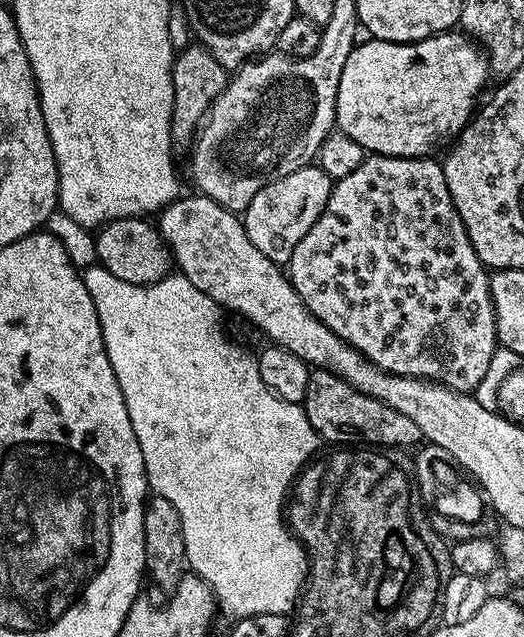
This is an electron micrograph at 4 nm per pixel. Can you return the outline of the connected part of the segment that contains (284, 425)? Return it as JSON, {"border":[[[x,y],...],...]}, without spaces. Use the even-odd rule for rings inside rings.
{"border":[[[92,267],[83,269],[83,278],[85,287],[89,287],[89,299],[93,299],[93,307],[97,307],[97,323],[101,327],[103,350],[109,359],[109,367],[113,367],[113,375],[117,375],[121,399],[125,399],[125,415],[129,415],[129,427],[133,427],[133,439],[141,455],[143,480],[150,488],[165,495],[165,500],[173,506],[177,515],[177,535],[182,556],[204,573],[215,589],[224,594],[227,592],[247,613],[288,608],[301,577],[301,546],[285,520],[284,510],[283,513],[279,510],[279,496],[282,493],[284,496],[285,486],[298,474],[304,462],[320,448],[318,445],[321,434],[313,419],[309,419],[309,411],[305,411],[303,402],[279,398],[263,385],[256,365],[256,354],[253,351],[251,354],[250,349],[238,341],[227,327],[225,307],[219,306],[212,297],[205,295],[205,291],[201,291],[201,287],[197,287],[191,277],[176,275],[161,283],[134,285],[125,283],[125,279],[117,279],[117,275],[113,275],[108,269]]]}

